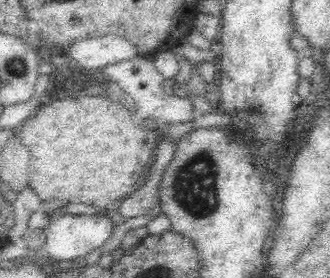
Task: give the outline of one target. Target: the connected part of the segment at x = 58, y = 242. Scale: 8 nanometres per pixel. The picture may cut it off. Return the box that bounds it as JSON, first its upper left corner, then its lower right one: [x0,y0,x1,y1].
[41,212,115,261]

